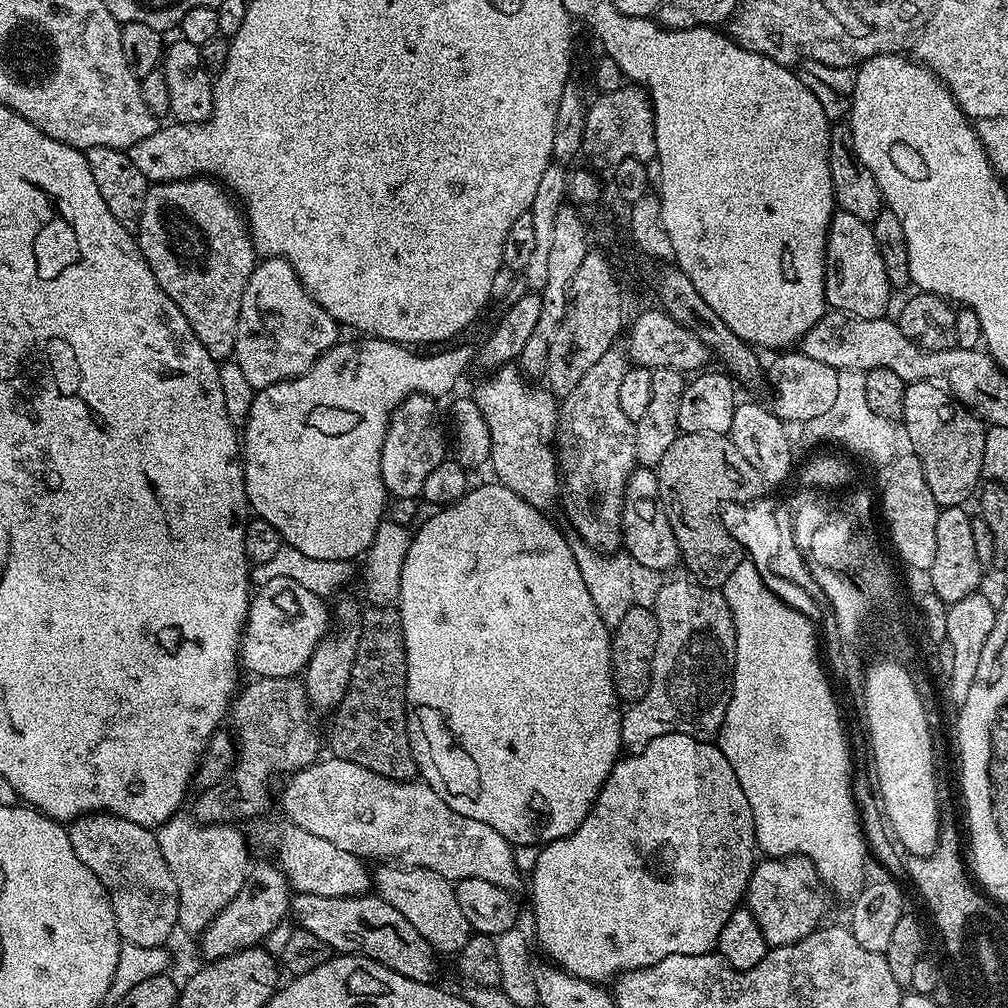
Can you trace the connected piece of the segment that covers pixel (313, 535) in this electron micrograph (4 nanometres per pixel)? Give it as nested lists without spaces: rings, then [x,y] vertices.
[[[345,339],[343,342],[337,342],[330,350],[326,350],[326,354],[319,356],[314,362],[314,366],[310,366],[310,370],[306,370],[302,375],[259,389],[252,397],[248,421],[242,429],[242,463],[249,509],[259,519],[270,522],[270,526],[274,526],[274,530],[278,530],[281,541],[287,547],[302,550],[302,554],[308,555],[309,558],[355,561],[357,558],[363,557],[364,553],[368,551],[369,546],[374,542],[374,534],[378,530],[378,526],[386,516],[384,513],[386,493],[382,482],[382,454],[380,451],[382,450],[382,442],[386,438],[388,419],[392,417],[393,410],[407,396],[413,396],[416,392],[433,398],[441,398],[440,396],[446,395],[455,386],[460,375],[467,370],[468,363],[473,363],[474,360],[472,352],[470,354],[464,348],[452,348],[456,346],[448,346],[443,350],[433,351],[436,352],[433,356],[419,356],[416,353],[419,351],[403,344],[396,344],[392,340],[356,339],[360,340],[346,341],[347,339]]]

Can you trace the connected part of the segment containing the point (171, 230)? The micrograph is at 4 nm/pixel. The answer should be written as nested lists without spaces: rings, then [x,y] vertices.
[[[211,178],[171,180],[165,184],[153,183],[146,194],[146,202],[142,206],[140,221],[134,225],[134,235],[137,244],[140,245],[142,254],[146,258],[146,262],[150,266],[150,270],[154,274],[154,278],[158,278],[158,286],[162,286],[162,290],[166,290],[170,302],[174,302],[174,306],[178,306],[178,310],[182,310],[186,322],[190,322],[190,330],[194,330],[198,342],[202,342],[202,346],[206,346],[210,358],[214,358],[217,362],[229,359],[236,351],[238,314],[242,306],[242,290],[246,290],[246,282],[258,263],[258,254],[252,247],[252,237],[248,234],[247,219],[242,215],[241,205],[234,199],[233,193]]]

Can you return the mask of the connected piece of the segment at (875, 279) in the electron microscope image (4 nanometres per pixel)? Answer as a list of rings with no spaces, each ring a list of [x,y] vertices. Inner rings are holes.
[[[833,211],[824,251],[824,293],[828,308],[838,312],[871,320],[879,320],[887,313],[884,311],[894,289],[886,278],[886,266],[882,266],[882,254],[878,254],[878,242],[874,242],[869,221]]]

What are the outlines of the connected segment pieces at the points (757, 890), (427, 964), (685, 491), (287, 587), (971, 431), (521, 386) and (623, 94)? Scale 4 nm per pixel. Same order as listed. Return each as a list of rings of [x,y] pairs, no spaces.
[[[804,856],[764,858],[755,865],[748,880],[746,907],[754,914],[762,938],[766,938],[772,948],[798,942],[821,927],[824,896],[815,884],[818,884],[816,867]]]
[[[296,892],[290,905],[290,916],[299,927],[322,938],[322,942],[331,946],[333,953],[359,953],[394,970],[394,974],[402,974],[402,978],[410,978],[410,982],[437,983],[440,964],[436,961],[436,949],[379,894],[322,898],[322,894]]]
[[[681,432],[670,450],[662,454],[662,462],[655,469],[658,494],[670,518],[670,530],[678,542],[683,567],[688,567],[691,579],[697,584],[723,589],[726,578],[734,574],[734,566],[742,559],[740,544],[727,532],[719,520],[722,502],[748,504],[765,495],[763,478],[742,458],[738,446],[725,434],[709,432]]]
[[[274,578],[274,582],[259,585],[251,593],[248,602],[248,618],[244,621],[244,631],[240,638],[240,663],[245,673],[253,672],[253,677],[269,676],[282,678],[303,673],[310,662],[314,650],[322,643],[330,631],[330,608],[325,597],[310,594],[306,586],[298,586],[298,582],[290,578]]]
[[[920,380],[917,384],[908,384],[904,390],[904,415],[902,425],[908,431],[911,451],[922,462],[926,474],[926,486],[934,494],[934,502],[940,509],[958,508],[967,505],[974,493],[981,487],[983,473],[983,451],[986,450],[986,425],[970,408],[964,407],[951,392],[939,383]]]
[[[500,366],[476,388],[474,399],[478,410],[482,412],[486,426],[490,432],[490,469],[499,483],[505,484],[514,494],[518,494],[526,502],[530,502],[541,510],[547,509],[547,504],[558,496],[558,465],[556,463],[556,418],[558,415],[558,400],[548,391],[547,387],[535,388],[535,383],[529,382],[522,375],[519,367]]]
[[[625,86],[597,95],[589,103],[584,131],[583,155],[589,156],[605,170],[615,168],[623,160],[655,161],[656,139],[654,138],[654,114],[648,93],[639,86]]]

